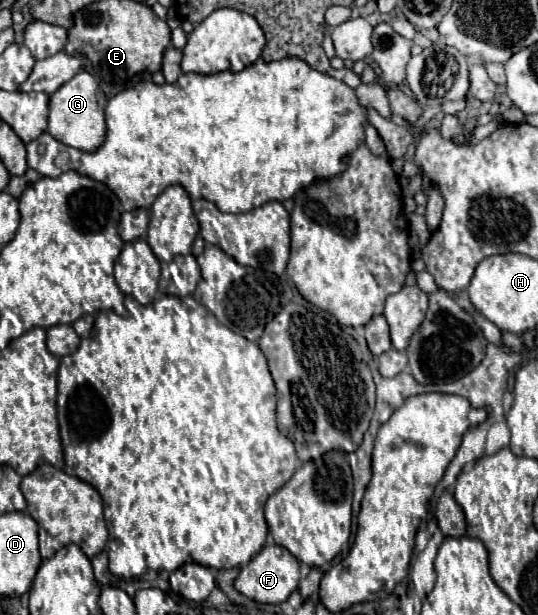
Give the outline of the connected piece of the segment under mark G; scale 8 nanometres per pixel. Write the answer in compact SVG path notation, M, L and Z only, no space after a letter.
M87 71L77 73L71 81L63 83L49 99L49 129L57 141L81 149L81 151L95 151L105 139L105 103L107 97L101 91L97 79Z

